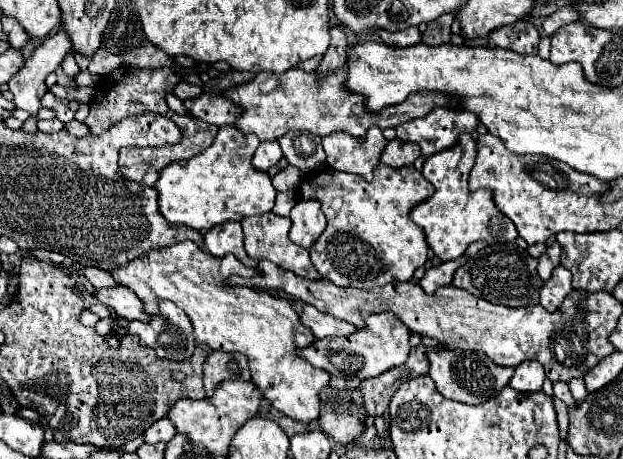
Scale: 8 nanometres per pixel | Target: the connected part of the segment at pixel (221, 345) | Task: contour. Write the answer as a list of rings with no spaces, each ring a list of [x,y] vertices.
[[[185,241],[167,249],[149,251],[129,265],[115,269],[113,277],[119,285],[135,291],[149,315],[155,315],[161,299],[173,301],[191,319],[197,343],[205,343],[217,351],[239,351],[247,357],[251,381],[275,409],[301,423],[315,421],[319,415],[319,391],[329,383],[329,373],[297,355],[298,348],[315,341],[314,335],[302,325],[287,299],[273,297],[261,289],[227,285],[221,277],[223,265],[225,269],[245,267],[231,255],[217,259],[201,251],[195,243]]]

